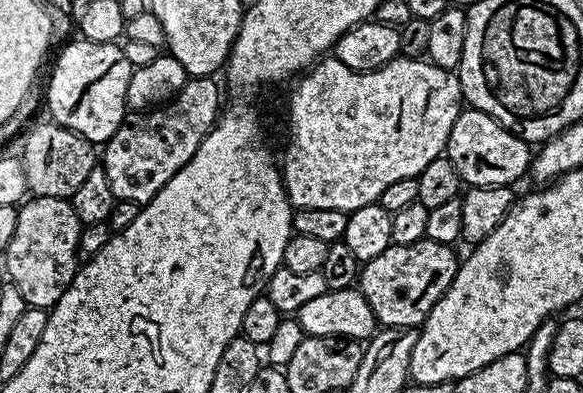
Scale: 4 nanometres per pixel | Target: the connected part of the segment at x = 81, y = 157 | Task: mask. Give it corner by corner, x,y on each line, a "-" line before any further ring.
47,123
38,125
26,137
22,145
20,160
26,176
27,190
35,197
64,197
69,199
84,183
88,171
96,167
96,149
91,142
68,131
62,125

